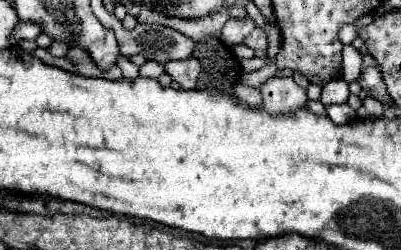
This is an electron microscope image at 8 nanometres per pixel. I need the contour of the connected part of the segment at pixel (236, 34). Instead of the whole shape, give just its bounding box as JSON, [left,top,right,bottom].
[222,17,256,45]

